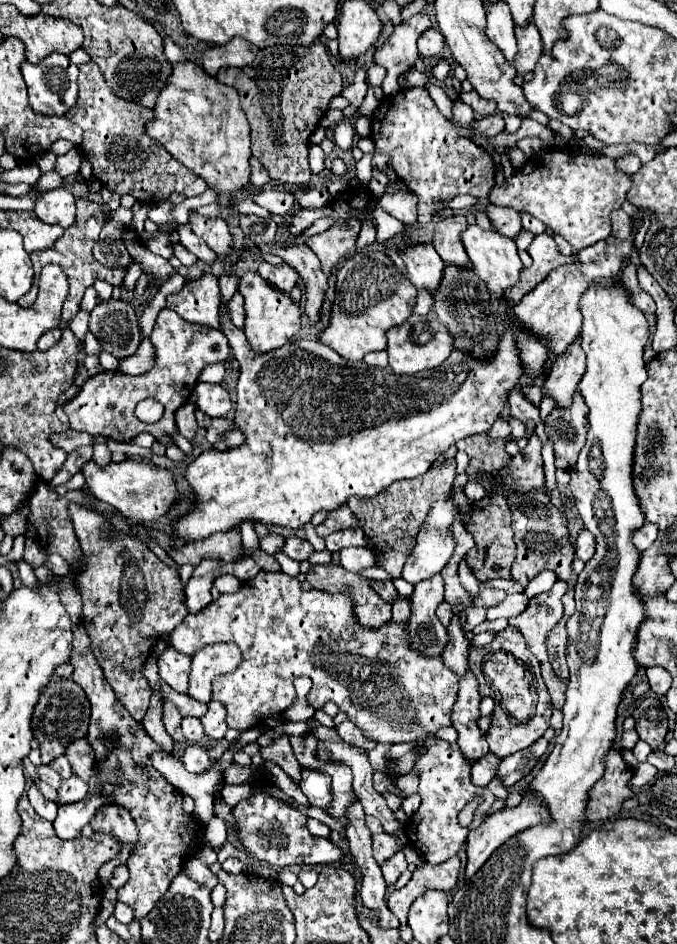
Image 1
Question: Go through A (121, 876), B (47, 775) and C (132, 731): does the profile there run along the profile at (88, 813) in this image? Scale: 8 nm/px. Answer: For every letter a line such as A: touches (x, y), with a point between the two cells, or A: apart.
A: apart
B: apart
C: touches (108, 794)

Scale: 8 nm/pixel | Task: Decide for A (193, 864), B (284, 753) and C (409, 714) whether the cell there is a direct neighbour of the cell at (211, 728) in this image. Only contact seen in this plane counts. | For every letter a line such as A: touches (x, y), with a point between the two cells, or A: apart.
A: apart
B: apart
C: touches (226, 711)

